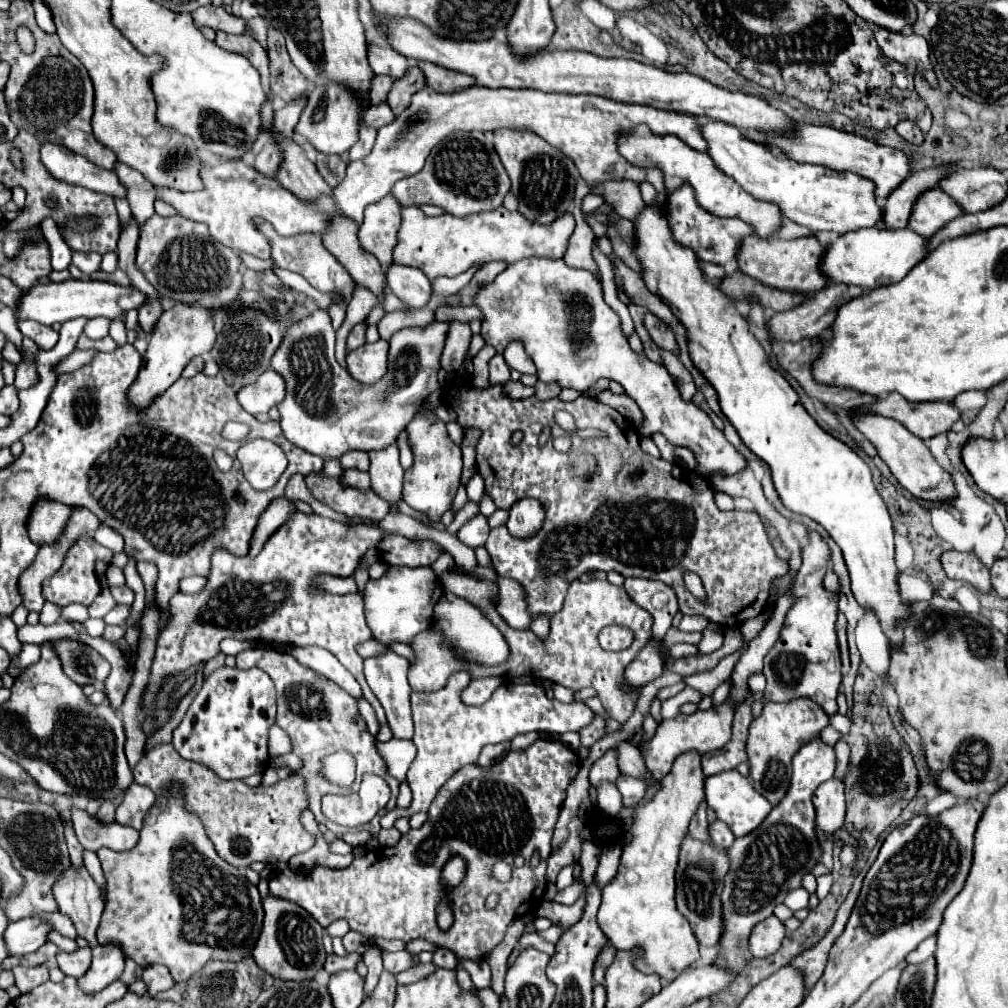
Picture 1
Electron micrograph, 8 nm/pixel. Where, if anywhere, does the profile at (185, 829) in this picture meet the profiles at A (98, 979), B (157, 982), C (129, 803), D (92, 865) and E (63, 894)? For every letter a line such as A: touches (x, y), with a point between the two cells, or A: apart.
A: touches (115, 945)
B: touches (167, 967)
C: touches (146, 814)
D: touches (103, 875)
E: touches (99, 924)

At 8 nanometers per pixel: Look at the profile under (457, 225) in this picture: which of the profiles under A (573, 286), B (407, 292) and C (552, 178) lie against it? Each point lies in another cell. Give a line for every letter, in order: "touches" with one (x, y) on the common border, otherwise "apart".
A: touches (536, 257)
B: touches (415, 267)
C: touches (540, 223)

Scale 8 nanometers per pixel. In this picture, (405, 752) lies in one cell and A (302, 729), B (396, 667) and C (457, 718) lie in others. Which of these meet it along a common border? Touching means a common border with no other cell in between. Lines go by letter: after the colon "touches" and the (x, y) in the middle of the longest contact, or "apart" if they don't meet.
A: touches (383, 762)
B: touches (402, 737)
C: touches (414, 758)

